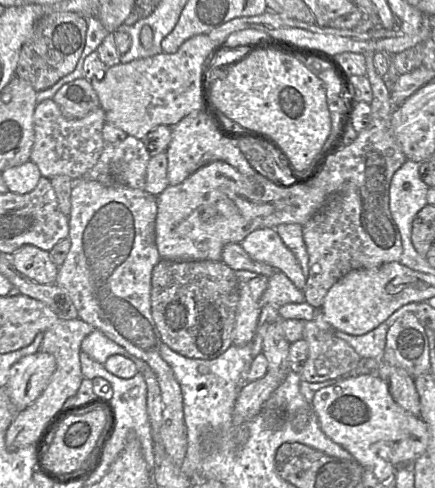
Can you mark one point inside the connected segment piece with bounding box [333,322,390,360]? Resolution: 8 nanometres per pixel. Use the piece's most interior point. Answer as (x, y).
(370, 346)

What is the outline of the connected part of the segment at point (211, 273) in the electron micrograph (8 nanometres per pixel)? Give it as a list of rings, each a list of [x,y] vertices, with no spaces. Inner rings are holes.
[[[161,259],[151,278],[151,314],[162,343],[192,359],[212,360],[233,345],[240,298],[236,272],[221,261]]]

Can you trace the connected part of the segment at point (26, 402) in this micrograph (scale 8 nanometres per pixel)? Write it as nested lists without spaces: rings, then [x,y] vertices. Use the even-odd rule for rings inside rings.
[[[42,351],[21,358],[10,368],[6,386],[18,412],[27,408],[42,394],[55,369],[54,356]]]

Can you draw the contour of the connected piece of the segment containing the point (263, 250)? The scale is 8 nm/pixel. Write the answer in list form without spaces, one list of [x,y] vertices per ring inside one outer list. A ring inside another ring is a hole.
[[[257,229],[248,234],[240,245],[253,259],[272,266],[285,274],[299,290],[304,290],[306,278],[301,266],[275,229]]]

